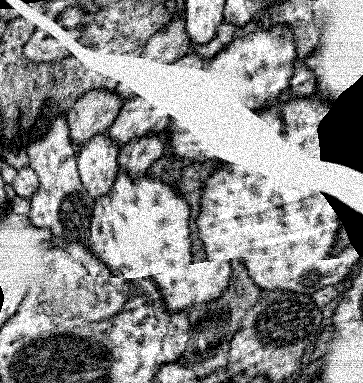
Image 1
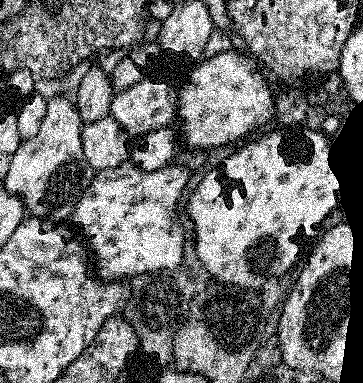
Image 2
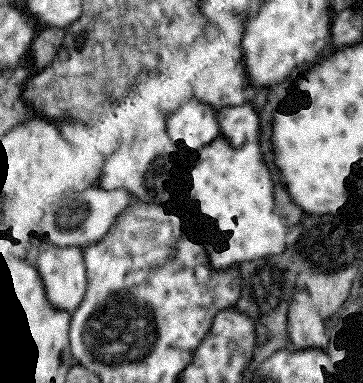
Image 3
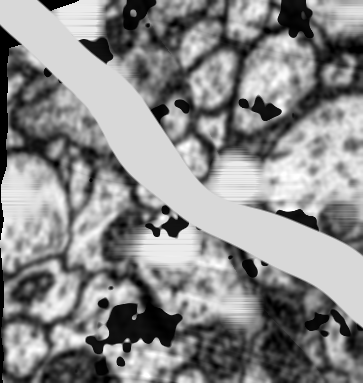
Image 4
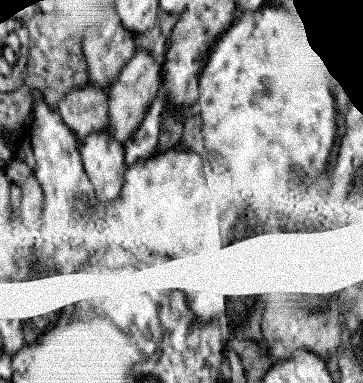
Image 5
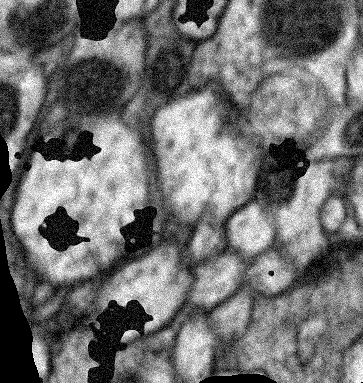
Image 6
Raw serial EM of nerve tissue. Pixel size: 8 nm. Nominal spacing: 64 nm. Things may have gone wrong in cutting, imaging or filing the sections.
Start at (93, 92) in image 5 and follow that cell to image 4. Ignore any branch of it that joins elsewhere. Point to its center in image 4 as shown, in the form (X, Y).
(177, 116)

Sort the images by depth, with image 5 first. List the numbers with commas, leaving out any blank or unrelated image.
5, 1, 6, 3, 2, 4

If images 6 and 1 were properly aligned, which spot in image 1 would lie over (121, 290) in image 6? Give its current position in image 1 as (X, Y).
(259, 85)

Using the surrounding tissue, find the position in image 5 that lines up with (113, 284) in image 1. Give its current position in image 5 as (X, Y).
(142, 313)

